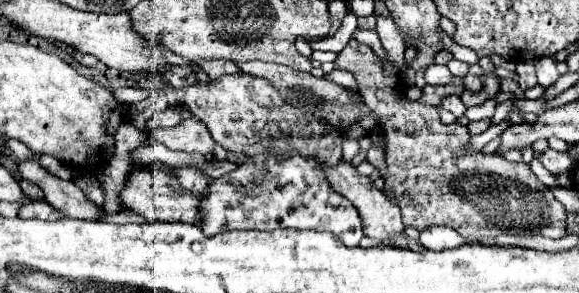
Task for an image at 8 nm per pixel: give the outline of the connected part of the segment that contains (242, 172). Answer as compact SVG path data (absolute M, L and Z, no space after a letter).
M269 138L261 142L265 152L247 156L243 162L237 162L237 168L209 184L209 192L199 200L199 214L201 224L199 228L207 236L215 236L225 230L277 230L277 228L303 228L305 230L317 230L317 232L331 232L335 238L339 238L347 248L357 248L363 234L363 222L359 218L357 208L331 190L323 170L319 168L319 162L311 156L301 156L297 152L291 152L287 158L281 158L279 152L289 152L289 146L281 138Z

